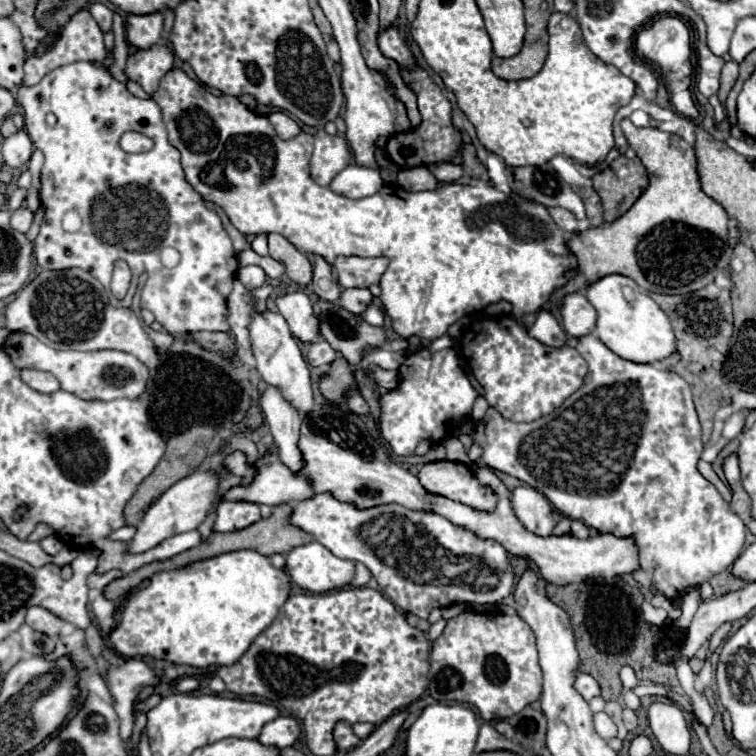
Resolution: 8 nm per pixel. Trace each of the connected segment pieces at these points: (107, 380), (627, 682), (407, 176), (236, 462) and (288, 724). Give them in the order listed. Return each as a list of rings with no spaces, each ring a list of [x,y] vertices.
[[[11,333],[5,341],[5,351],[11,355],[13,363],[19,369],[33,367],[49,371],[59,379],[63,391],[69,391],[81,399],[137,399],[145,391],[145,383],[149,379],[147,367],[135,355],[129,355],[125,351],[57,351],[29,333]]]
[[[623,667],[623,669],[621,669],[621,681],[623,681],[623,687],[625,687],[625,689],[635,689],[635,687],[639,687],[639,681],[637,681],[637,677],[635,677],[635,673],[633,673],[631,667]]]
[[[415,167],[415,169],[399,171],[397,183],[405,191],[433,191],[439,187],[439,181],[433,177],[433,173],[427,167]]]
[[[235,451],[235,453],[227,455],[227,457],[223,459],[223,465],[225,465],[227,471],[241,475],[241,477],[243,477],[243,483],[249,483],[249,481],[253,479],[253,475],[255,475],[253,465],[247,465],[245,455],[243,455],[241,451]]]
[[[281,715],[263,727],[263,731],[259,735],[259,743],[277,745],[277,747],[285,749],[285,747],[291,747],[299,739],[299,735],[301,735],[299,721],[291,715],[285,715],[285,717]]]

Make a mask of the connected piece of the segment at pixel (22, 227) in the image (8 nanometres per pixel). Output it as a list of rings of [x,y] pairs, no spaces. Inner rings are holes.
[[[19,207],[11,217],[11,227],[21,233],[27,233],[31,223],[33,223],[33,211],[29,211],[27,207]]]

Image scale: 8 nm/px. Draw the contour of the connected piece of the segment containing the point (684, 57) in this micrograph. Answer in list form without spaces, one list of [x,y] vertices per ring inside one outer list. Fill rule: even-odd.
[[[661,17],[639,31],[635,45],[642,57],[651,61],[653,65],[657,65],[665,73],[667,85],[671,91],[671,103],[673,103],[675,111],[681,113],[683,117],[697,119],[697,107],[695,107],[691,93],[689,93],[689,75],[691,75],[689,55],[692,54],[692,46],[690,33],[687,31],[685,23],[679,17]]]

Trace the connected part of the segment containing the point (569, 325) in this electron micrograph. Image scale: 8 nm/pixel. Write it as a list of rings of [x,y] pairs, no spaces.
[[[581,291],[565,297],[561,313],[563,313],[561,319],[563,319],[563,327],[565,327],[567,335],[579,339],[579,337],[595,331],[597,311]]]

